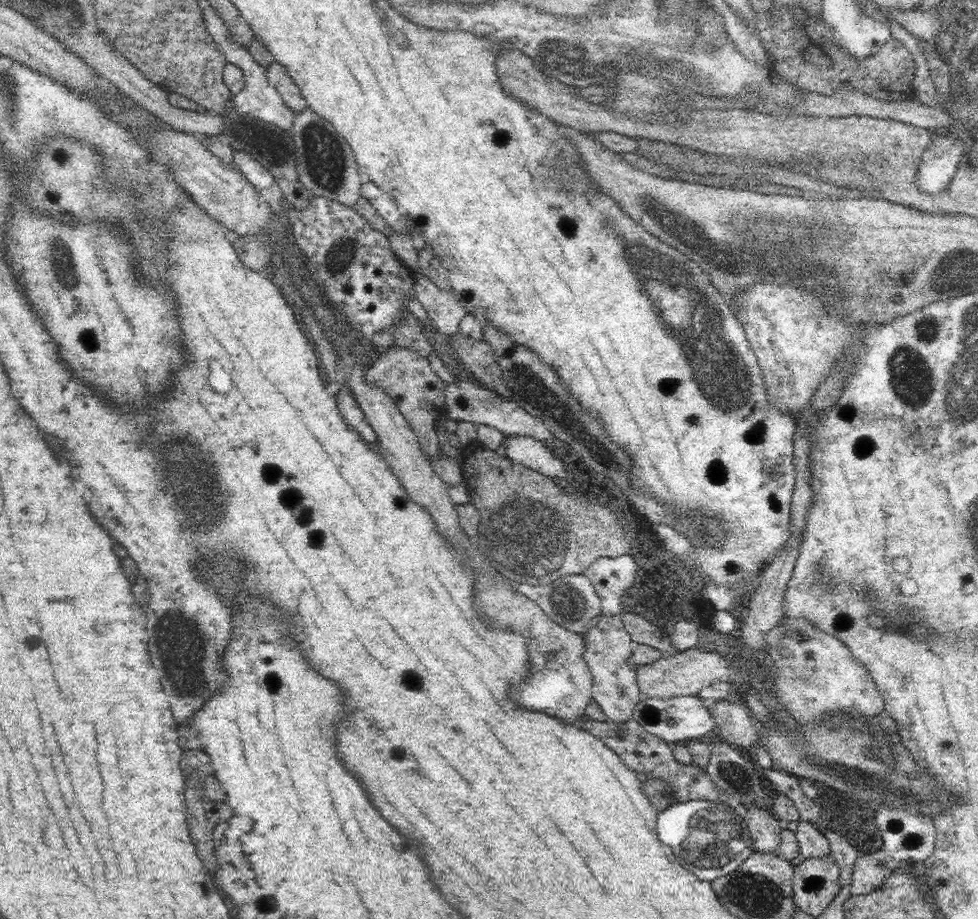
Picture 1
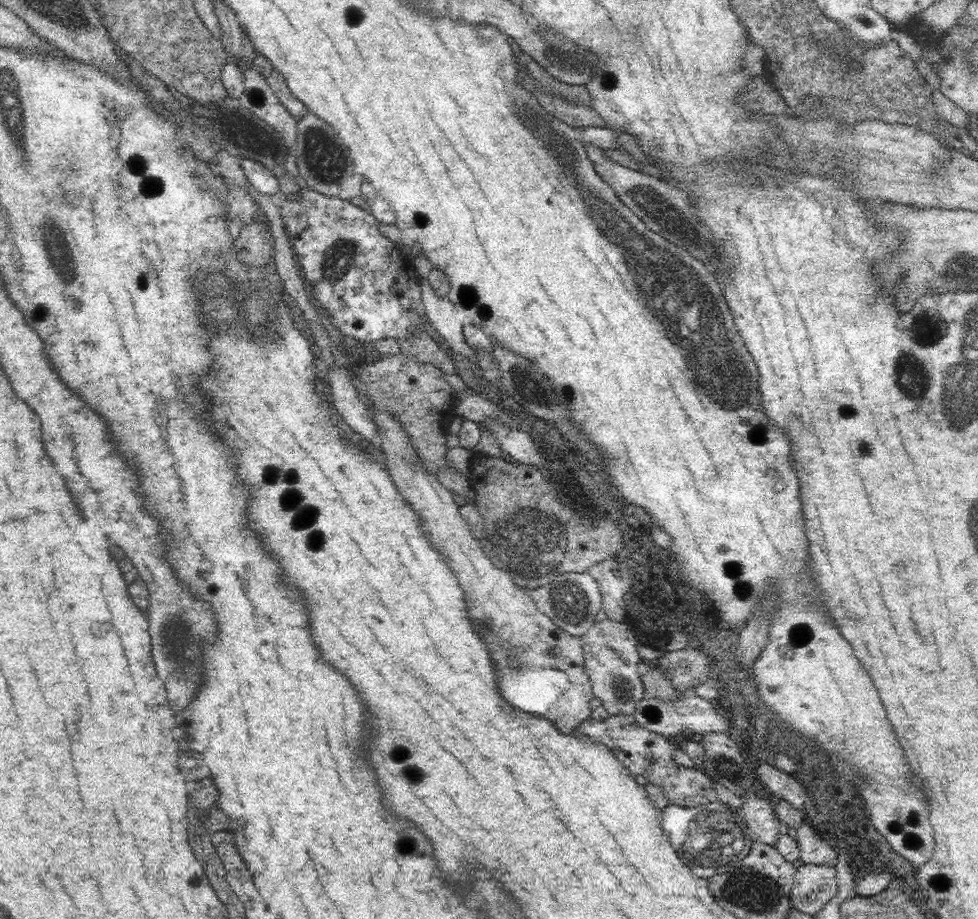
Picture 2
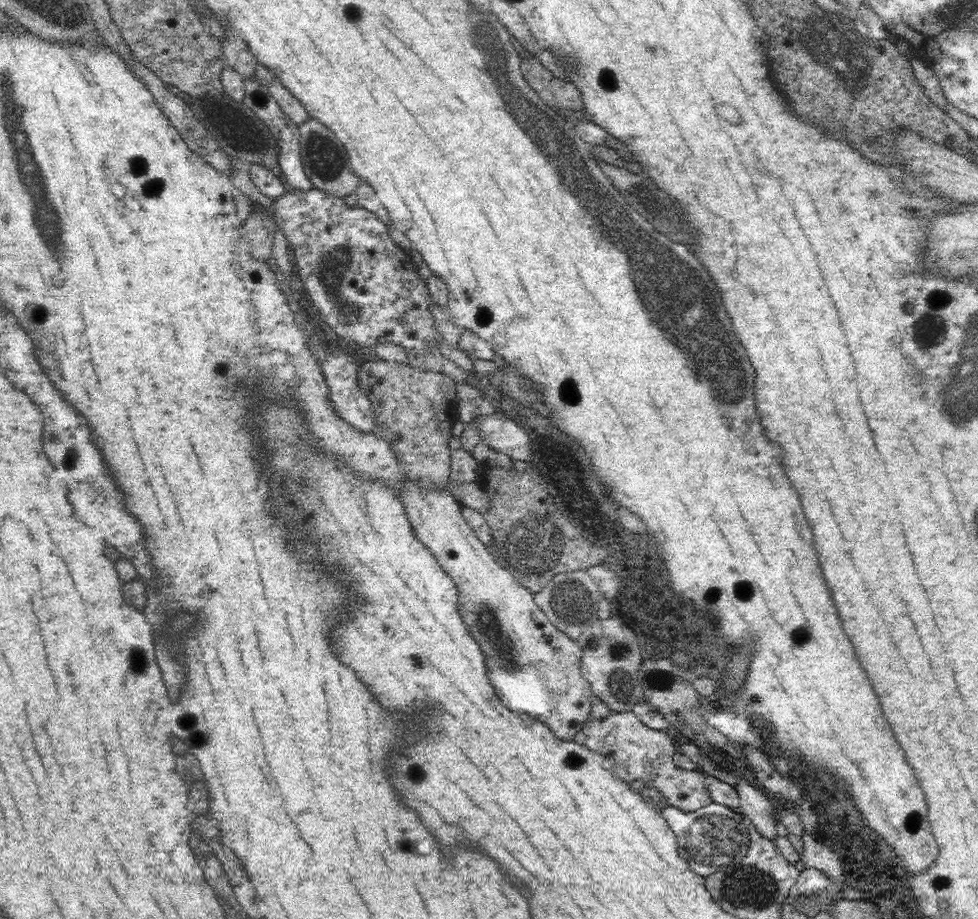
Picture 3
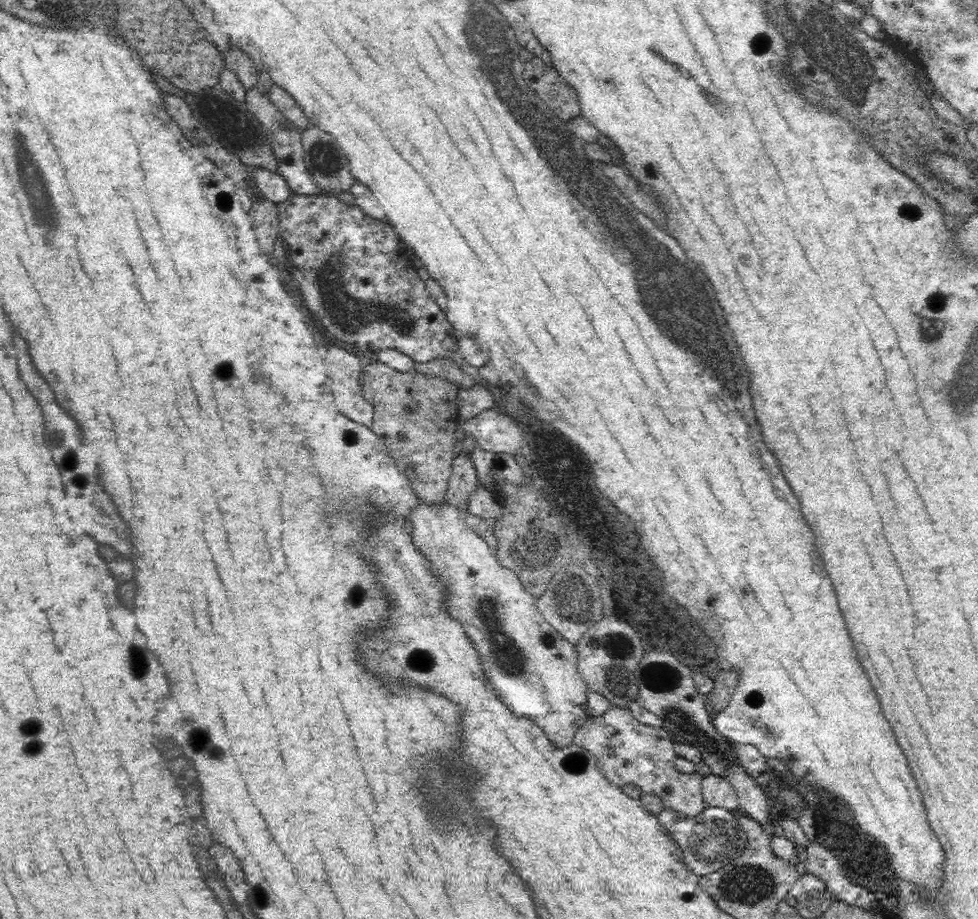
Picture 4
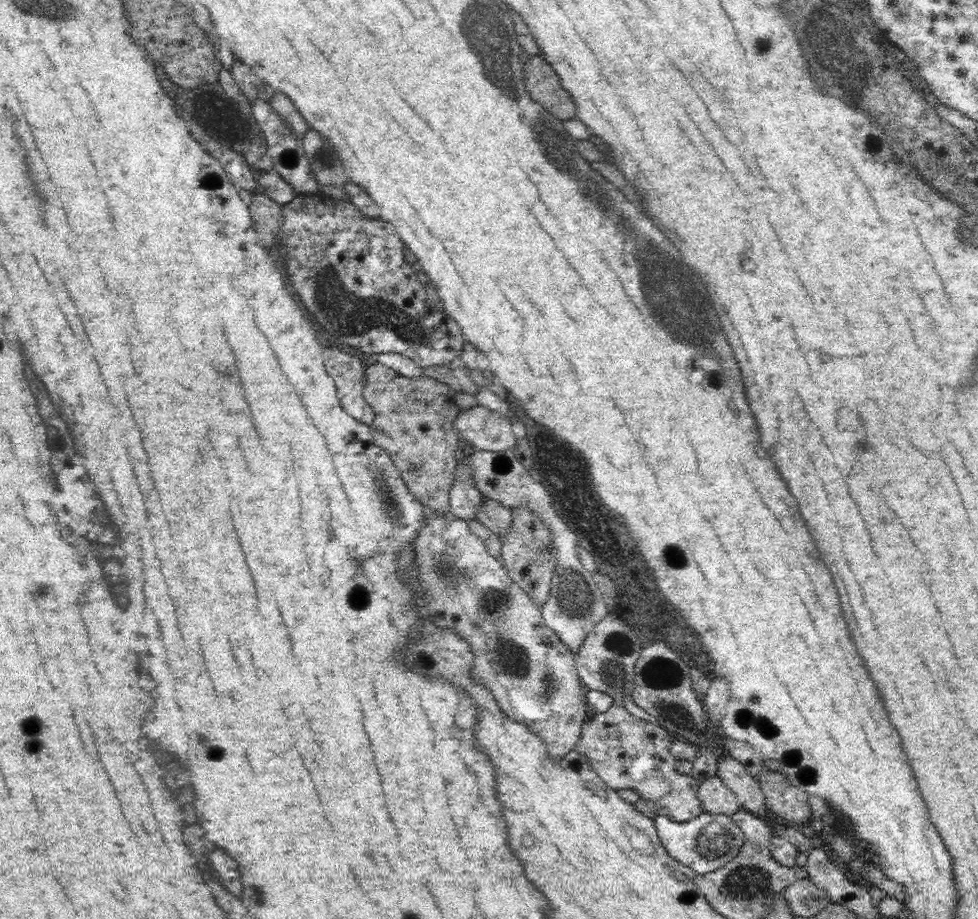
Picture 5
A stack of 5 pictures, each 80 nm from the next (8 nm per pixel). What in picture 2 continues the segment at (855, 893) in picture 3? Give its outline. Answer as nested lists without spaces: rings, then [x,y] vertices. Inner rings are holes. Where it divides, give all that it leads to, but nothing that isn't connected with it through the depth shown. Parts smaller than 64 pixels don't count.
[[[804,821],[800,828],[797,828],[797,836],[799,853],[804,864],[835,866],[837,853],[834,847],[830,846],[812,825]]]

